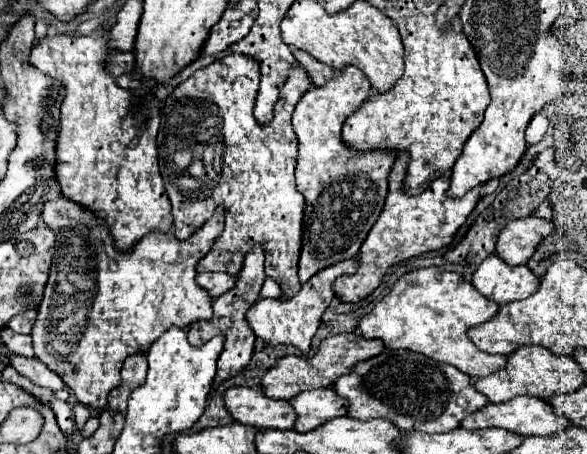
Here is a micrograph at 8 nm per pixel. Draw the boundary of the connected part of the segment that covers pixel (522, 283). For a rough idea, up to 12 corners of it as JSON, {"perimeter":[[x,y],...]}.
{"perimeter":[[490,254],[472,276],[496,304],[528,298],[540,278]]}

